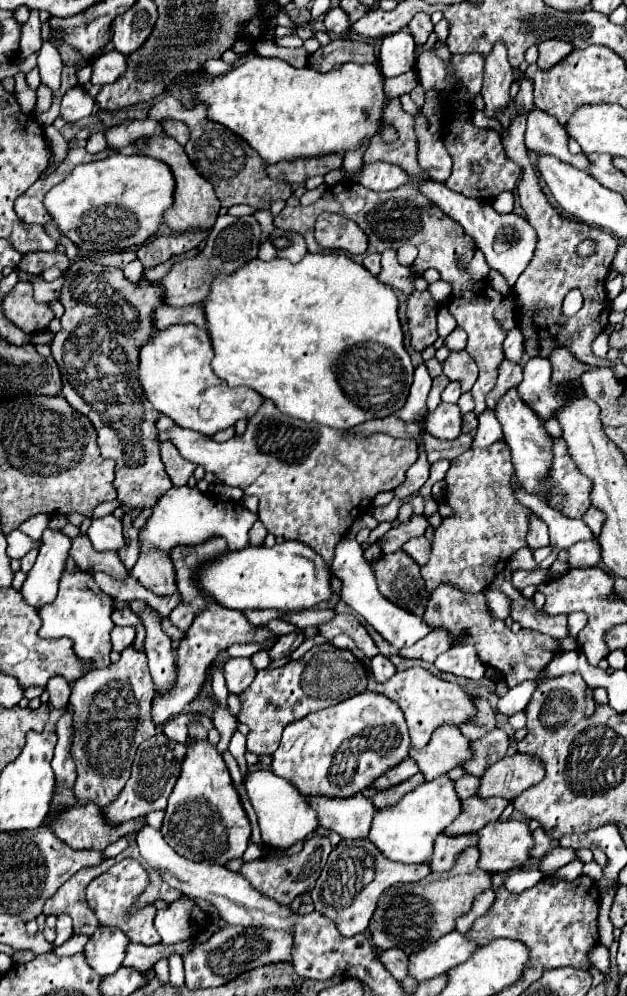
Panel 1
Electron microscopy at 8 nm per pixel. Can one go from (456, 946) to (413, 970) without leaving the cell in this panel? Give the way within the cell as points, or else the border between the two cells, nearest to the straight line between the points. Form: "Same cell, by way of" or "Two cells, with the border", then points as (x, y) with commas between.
Same cell, by way of (435, 960)

